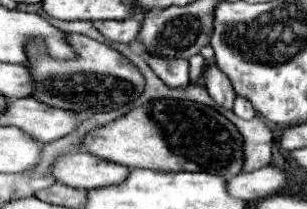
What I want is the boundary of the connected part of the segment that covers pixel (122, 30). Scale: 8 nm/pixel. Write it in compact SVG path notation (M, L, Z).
M95 20L93 26L111 42L131 44L137 40L141 20Z

